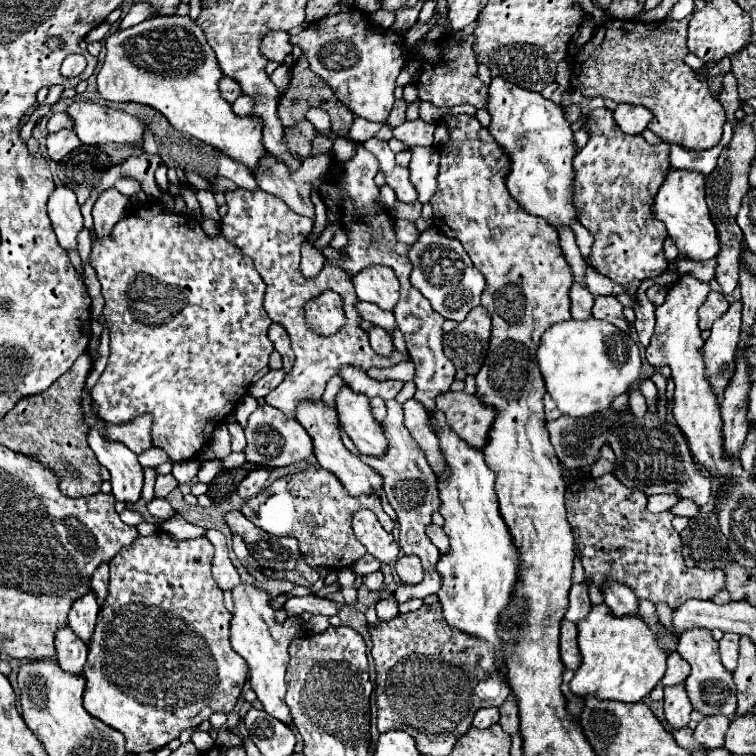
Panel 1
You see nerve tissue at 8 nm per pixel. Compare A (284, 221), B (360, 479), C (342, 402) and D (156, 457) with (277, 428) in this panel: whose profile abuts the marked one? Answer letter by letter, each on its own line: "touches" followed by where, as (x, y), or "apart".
A: touches (279, 410)
B: touches (308, 435)
C: apart
D: apart

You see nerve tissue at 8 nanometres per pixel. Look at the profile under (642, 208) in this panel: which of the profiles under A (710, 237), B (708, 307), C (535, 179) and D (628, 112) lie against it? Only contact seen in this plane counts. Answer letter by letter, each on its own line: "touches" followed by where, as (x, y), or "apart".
A: touches (653, 204)
B: apart
C: touches (573, 187)
D: touches (621, 129)

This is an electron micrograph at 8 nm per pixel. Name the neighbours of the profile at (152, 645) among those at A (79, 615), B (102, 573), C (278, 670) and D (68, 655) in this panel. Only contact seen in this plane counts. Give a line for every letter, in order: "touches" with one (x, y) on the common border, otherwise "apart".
A: touches (95, 623)
B: touches (107, 584)
C: touches (236, 651)
D: touches (86, 659)

